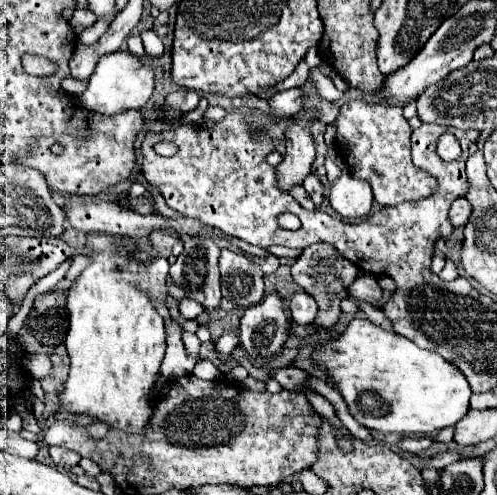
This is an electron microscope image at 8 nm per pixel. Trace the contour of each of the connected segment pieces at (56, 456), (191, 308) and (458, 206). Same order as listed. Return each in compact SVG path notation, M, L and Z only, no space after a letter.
M53 446L49 452L51 452L51 460L53 460L59 468L63 468L63 470L71 470L71 468L77 466L79 460L81 460L81 456L79 456L77 452L71 452L71 450L67 450L67 448L57 448L57 446Z
M184 297L178 301L178 309L181 316L183 316L185 320L196 319L196 317L200 315L204 310L201 304L187 297Z
M457 198L453 204L451 204L451 210L449 210L449 222L453 226L463 226L467 220L469 220L469 214L471 214L471 208L469 208L469 202L465 198Z

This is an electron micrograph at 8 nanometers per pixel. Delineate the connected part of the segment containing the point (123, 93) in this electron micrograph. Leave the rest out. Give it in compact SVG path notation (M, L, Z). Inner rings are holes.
M115 52L115 54L101 56L95 66L95 72L89 78L89 88L79 98L81 108L103 116L115 116L127 110L141 110L155 86L153 70L149 68L149 64L151 64L151 58L145 56L141 60L129 52Z

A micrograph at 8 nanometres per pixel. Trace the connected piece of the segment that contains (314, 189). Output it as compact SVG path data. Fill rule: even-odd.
M309 174L309 176L303 180L303 186L305 186L309 198L313 200L313 204L319 206L321 200L323 200L323 184L319 182L319 178L317 178L315 174Z

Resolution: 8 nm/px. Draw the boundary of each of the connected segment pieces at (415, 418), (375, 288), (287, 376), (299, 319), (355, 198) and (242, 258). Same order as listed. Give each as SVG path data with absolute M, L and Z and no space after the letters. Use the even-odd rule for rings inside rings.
M367 318L351 320L347 330L337 340L327 342L323 350L313 354L313 358L325 366L327 374L339 386L339 392L345 398L351 416L365 428L397 434L431 434L441 428L455 426L469 412L471 386L457 366L453 366L433 350L419 348L393 330L383 330Z
M365 274L365 276L357 276L353 280L351 286L347 286L347 292L349 296L353 296L355 300L365 300L373 306L379 304L379 298L381 298L381 288L377 284L377 280L371 276L371 274Z
M287 366L287 368L277 368L273 372L273 378L285 388L285 390L295 390L295 388L305 388L305 378L309 378L309 372Z
M299 290L289 300L289 312L291 312L293 322L297 322L297 324L311 324L313 316L317 314L317 304L315 304L315 300L309 294Z
M343 170L341 176L331 182L329 202L337 214L355 220L369 212L373 204L373 192L371 186L365 184L365 180L359 180L347 170Z
M223 248L219 256L219 270L221 270L221 292L223 298L227 298L229 302L247 308L263 298L265 286L261 266L255 264L245 254L237 254Z

